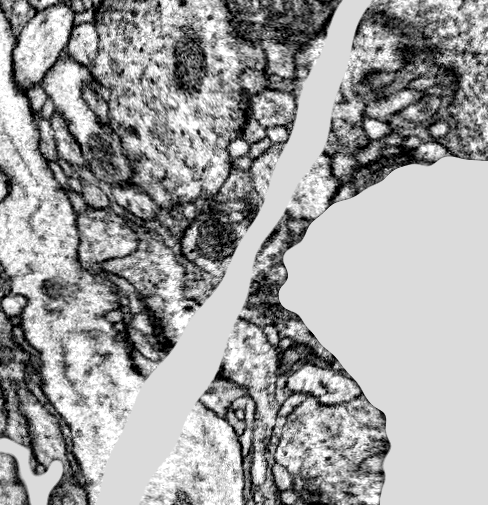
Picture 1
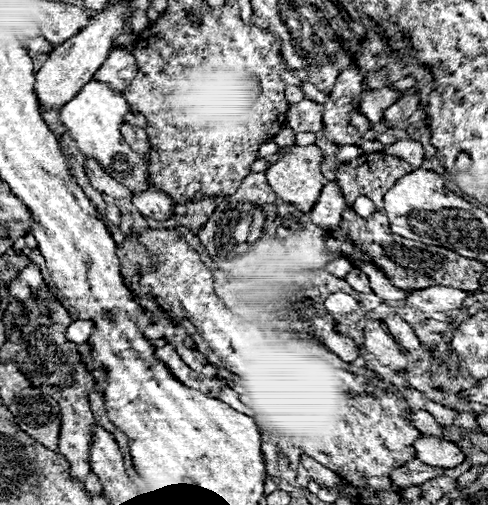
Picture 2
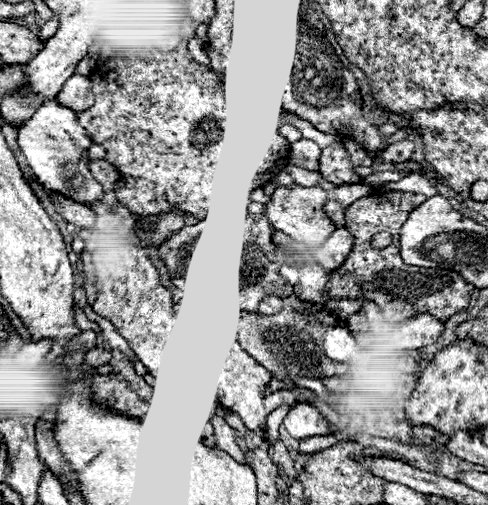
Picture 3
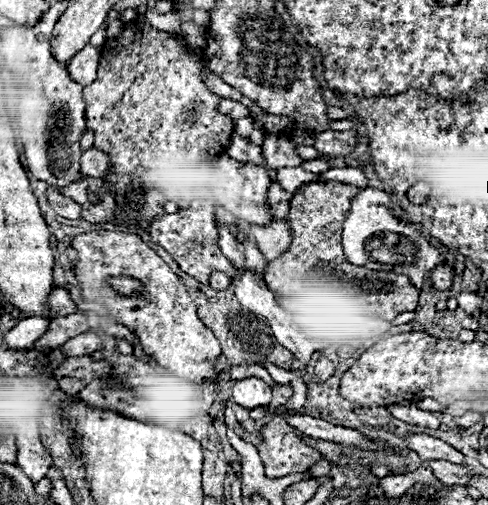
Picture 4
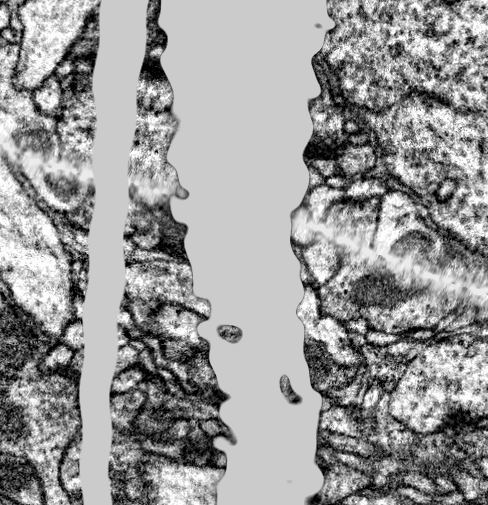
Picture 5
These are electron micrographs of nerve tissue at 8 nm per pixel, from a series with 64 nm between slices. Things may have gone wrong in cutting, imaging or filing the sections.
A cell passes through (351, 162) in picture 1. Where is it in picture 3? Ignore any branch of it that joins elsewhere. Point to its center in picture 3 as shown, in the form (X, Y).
(332, 208)

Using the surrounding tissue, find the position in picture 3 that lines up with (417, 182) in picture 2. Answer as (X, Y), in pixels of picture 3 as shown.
(437, 209)

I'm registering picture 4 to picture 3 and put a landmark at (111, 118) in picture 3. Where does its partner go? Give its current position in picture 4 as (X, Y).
(108, 95)

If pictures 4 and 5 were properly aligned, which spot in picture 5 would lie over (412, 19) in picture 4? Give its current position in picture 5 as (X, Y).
(413, 24)

